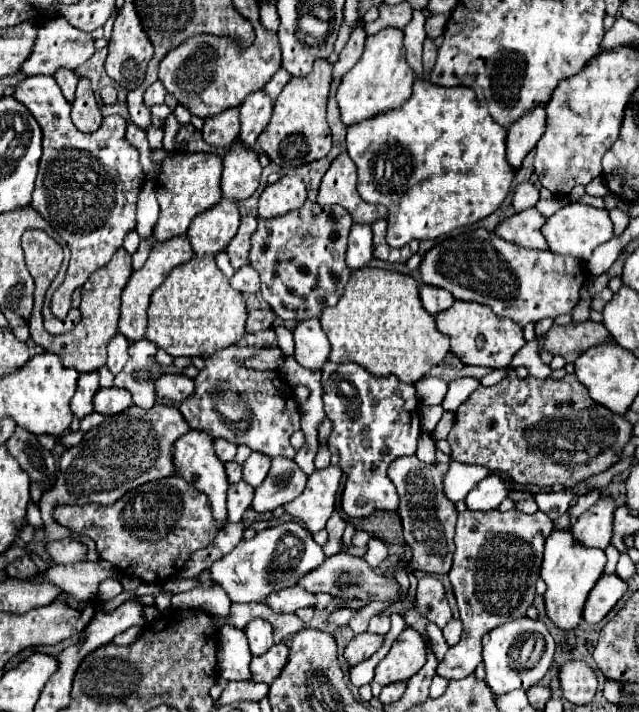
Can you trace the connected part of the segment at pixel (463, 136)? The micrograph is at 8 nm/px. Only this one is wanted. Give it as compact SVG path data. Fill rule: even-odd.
M416 79L414 89L412 89L412 97L402 107L392 109L390 113L380 113L378 117L370 117L366 121L360 121L358 125L348 127L346 143L348 143L350 157L358 167L358 193L360 193L360 197L366 203L382 203L388 207L388 237L386 239L388 239L388 245L392 245L392 247L404 247L412 239L436 239L456 227L472 225L472 223L492 215L506 199L510 185L512 185L512 179L514 179L514 169L506 161L506 129L502 129L502 125L492 121L486 105L482 105L482 101L476 99L474 89L464 87L464 85L440 87L440 85L434 85L426 79Z

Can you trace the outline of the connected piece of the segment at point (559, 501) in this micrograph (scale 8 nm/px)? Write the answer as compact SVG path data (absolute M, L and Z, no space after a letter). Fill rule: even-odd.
M550 491L550 493L538 493L536 495L538 509L544 511L552 521L562 517L568 511L572 499L574 499L574 495L570 495L566 491Z

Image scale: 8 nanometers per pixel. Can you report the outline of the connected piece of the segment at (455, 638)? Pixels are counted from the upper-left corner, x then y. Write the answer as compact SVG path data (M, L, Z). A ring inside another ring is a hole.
M450 619L448 625L444 627L444 637L446 637L450 647L460 641L460 633L462 633L462 621L460 619Z

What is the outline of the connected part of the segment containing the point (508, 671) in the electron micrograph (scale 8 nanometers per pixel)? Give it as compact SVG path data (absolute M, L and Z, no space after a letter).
M522 617L518 621L510 621L492 629L482 639L484 645L484 665L486 665L486 683L490 685L492 693L502 695L512 689L528 689L536 685L554 661L556 643L548 631L548 627L530 617Z

